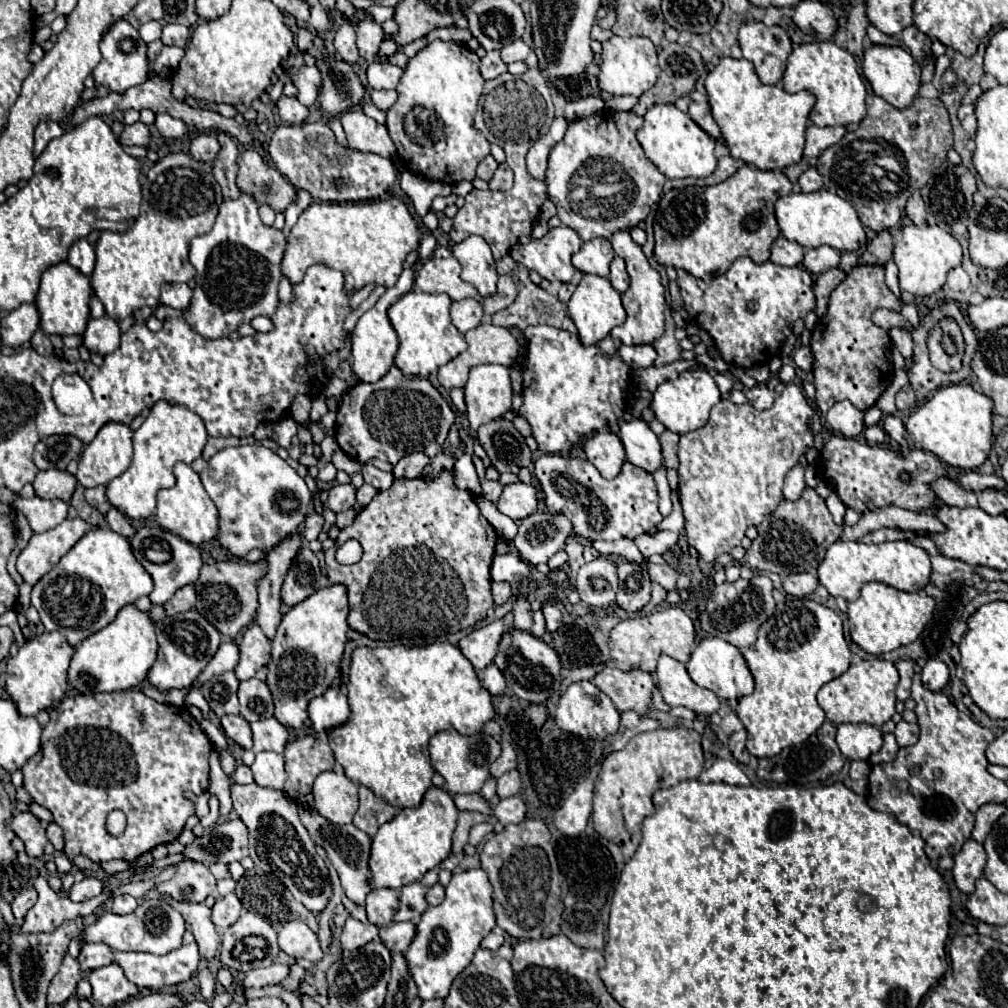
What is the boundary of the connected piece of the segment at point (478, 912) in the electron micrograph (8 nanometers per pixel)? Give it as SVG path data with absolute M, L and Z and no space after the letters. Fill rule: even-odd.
M473 868L461 874L453 874L449 886L445 888L445 900L439 906L429 906L423 912L417 924L415 940L403 954L421 1000L445 998L455 976L469 966L481 940L495 928L491 894L493 888L487 874L481 868Z

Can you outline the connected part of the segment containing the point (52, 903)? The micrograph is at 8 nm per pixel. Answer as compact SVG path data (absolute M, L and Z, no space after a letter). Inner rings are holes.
M43 876L33 882L33 888L37 890L39 898L35 906L25 914L21 932L53 932L65 920L93 914L105 902L105 896L95 896L95 900L75 904L69 898L63 898L55 890L51 890Z

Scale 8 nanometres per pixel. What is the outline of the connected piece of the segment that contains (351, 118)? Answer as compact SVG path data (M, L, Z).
M345 112L341 116L343 130L347 134L349 148L359 152L373 152L383 158L393 158L395 144L383 124L369 118L363 112Z

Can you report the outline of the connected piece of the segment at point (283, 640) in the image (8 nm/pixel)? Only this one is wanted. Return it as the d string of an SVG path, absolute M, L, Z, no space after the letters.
M341 584L327 586L311 594L307 600L299 602L293 606L281 620L273 642L273 658L267 664L267 686L271 688L273 700L275 700L275 718L289 730L299 730L303 728L307 720L307 704L315 698L321 696L337 678L339 678L339 662L347 644L347 614L349 614L349 604L347 604L347 588Z

